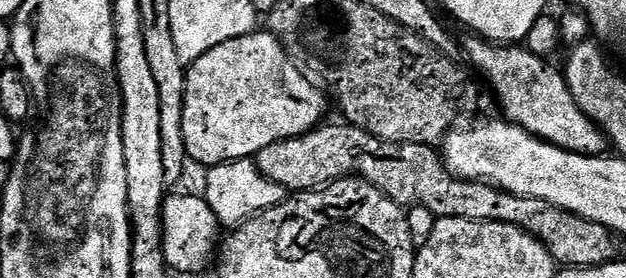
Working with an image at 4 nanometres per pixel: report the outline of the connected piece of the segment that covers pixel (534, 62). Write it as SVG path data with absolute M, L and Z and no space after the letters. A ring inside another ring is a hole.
M477 35L468 39L472 40L465 39L462 44L463 55L468 55L469 62L484 75L483 83L488 83L496 91L504 107L503 115L511 123L526 129L531 136L548 144L556 144L568 152L603 156L609 151L610 141L604 135L604 129L580 108L559 67L551 68L545 57L536 56L524 46L501 46Z

